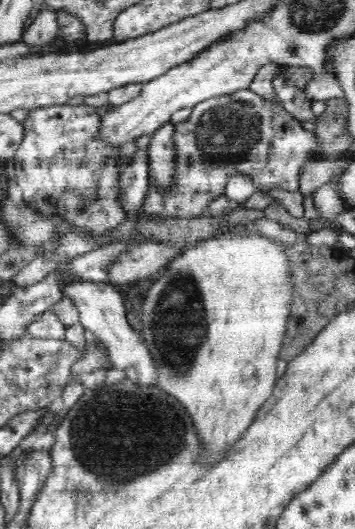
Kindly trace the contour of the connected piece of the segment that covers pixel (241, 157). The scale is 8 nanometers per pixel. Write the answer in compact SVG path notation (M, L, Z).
M245 88L212 97L193 106L191 115L178 124L173 124L173 143L175 148L175 173L171 189L165 193L156 185L149 184L148 192L137 216L145 214L147 218L194 218L208 213L208 204L217 196L225 194L228 179L233 174L248 175L258 189L284 189L292 192L299 190L299 174L301 168L312 159L323 158L315 131L306 131L282 107L281 101L267 102L251 89Z

